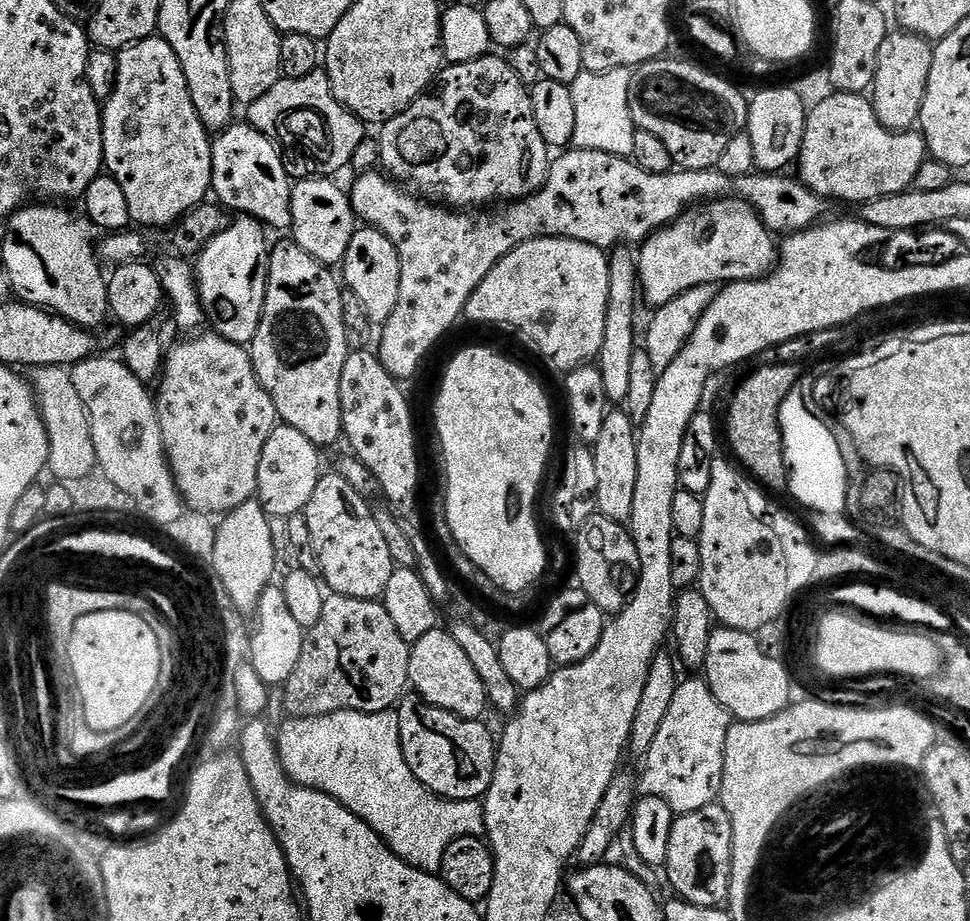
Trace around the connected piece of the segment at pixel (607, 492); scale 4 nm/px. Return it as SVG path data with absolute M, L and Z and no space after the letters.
M608 410L602 422L602 432L594 444L594 470L598 470L596 507L599 515L621 522L631 521L634 510L634 490L638 490L638 426L627 411Z

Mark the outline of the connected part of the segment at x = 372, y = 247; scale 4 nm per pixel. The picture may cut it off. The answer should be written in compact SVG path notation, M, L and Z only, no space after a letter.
M357 227L350 250L346 250L342 271L343 283L348 290L358 294L366 314L370 314L372 325L383 326L398 306L398 288L402 286L402 266L394 242L377 228Z

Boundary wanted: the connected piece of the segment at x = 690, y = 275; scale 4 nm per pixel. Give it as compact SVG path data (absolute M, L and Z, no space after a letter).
M725 198L697 204L696 207L682 213L673 224L659 228L639 249L638 263L643 299L645 296L652 306L659 306L670 303L680 294L685 294L696 286L707 284L716 286L721 282L738 280L759 280L761 276L767 276L776 267L778 261L778 244L777 241L772 240L775 240L773 233L769 232L759 212L744 200Z

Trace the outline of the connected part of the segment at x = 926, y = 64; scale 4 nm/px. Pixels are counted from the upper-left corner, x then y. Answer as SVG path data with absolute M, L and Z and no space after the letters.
M903 30L889 31L882 50L878 50L878 70L870 89L872 109L894 132L911 129L920 119L924 91L930 78L933 45L920 35Z

